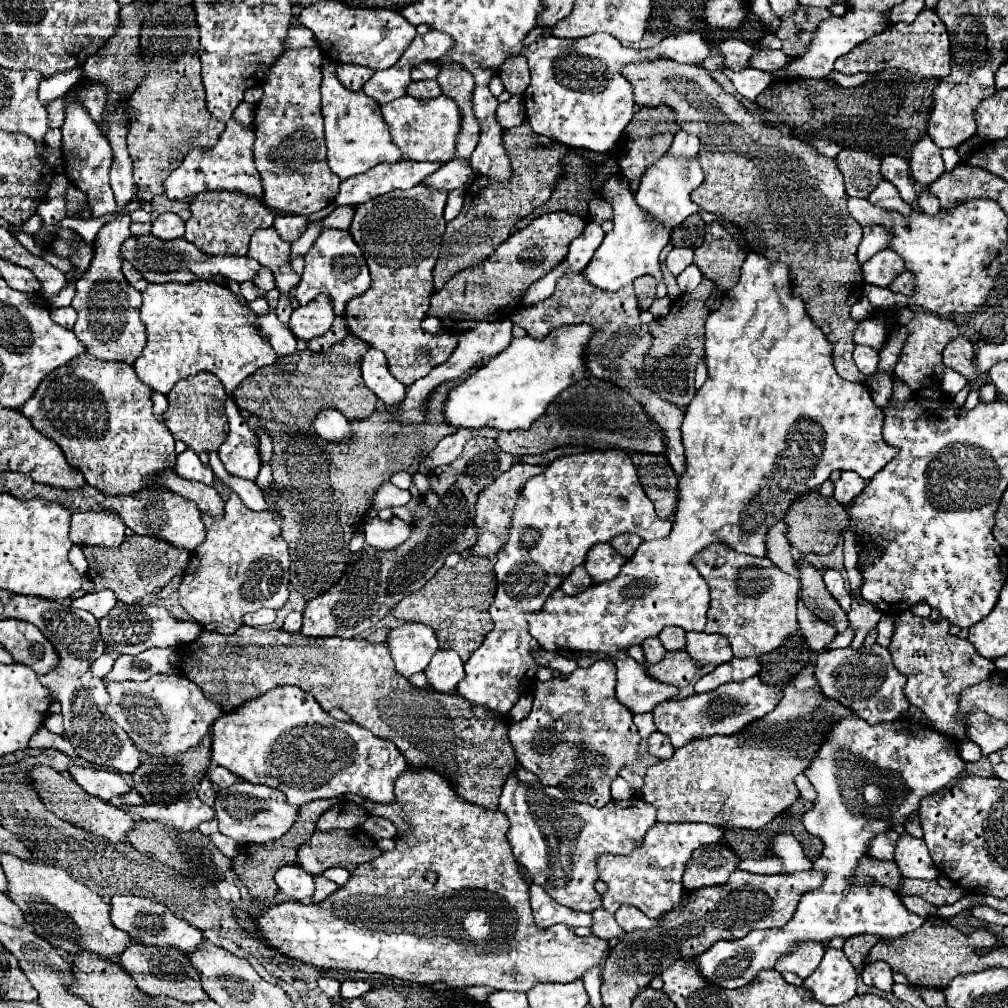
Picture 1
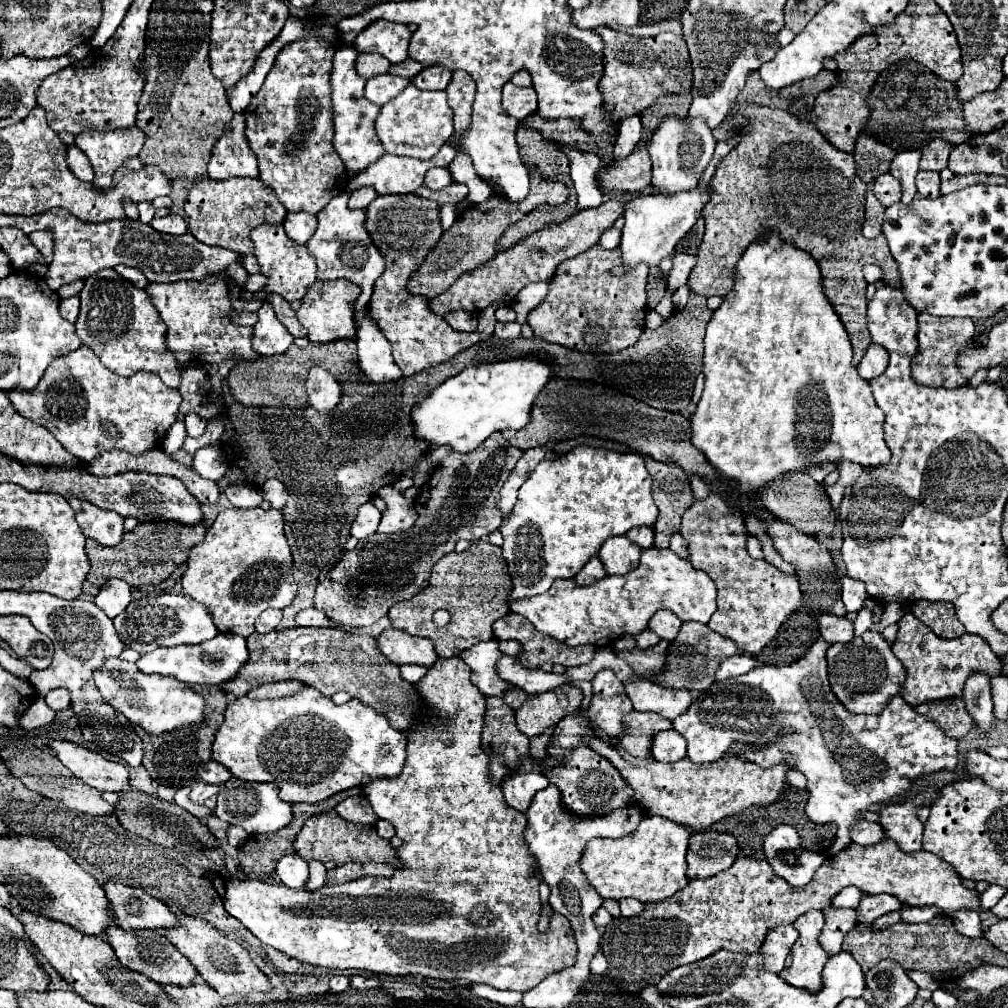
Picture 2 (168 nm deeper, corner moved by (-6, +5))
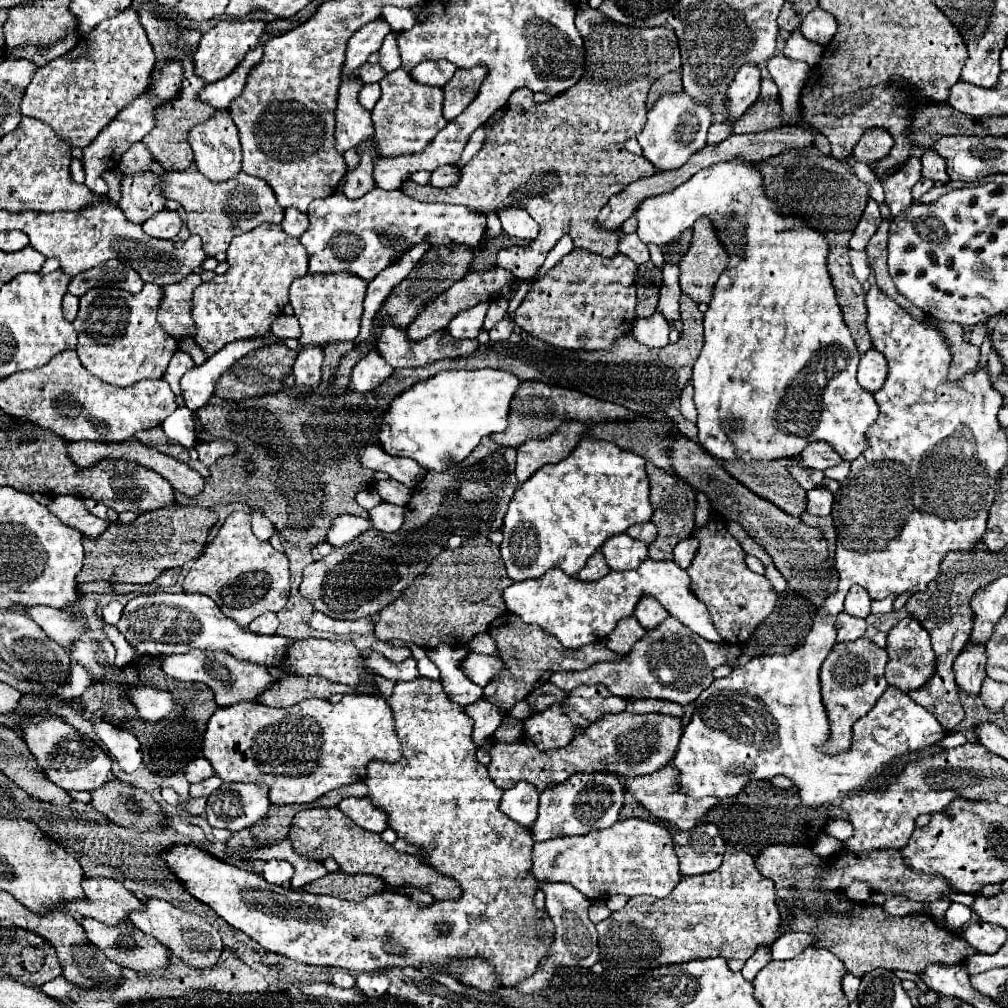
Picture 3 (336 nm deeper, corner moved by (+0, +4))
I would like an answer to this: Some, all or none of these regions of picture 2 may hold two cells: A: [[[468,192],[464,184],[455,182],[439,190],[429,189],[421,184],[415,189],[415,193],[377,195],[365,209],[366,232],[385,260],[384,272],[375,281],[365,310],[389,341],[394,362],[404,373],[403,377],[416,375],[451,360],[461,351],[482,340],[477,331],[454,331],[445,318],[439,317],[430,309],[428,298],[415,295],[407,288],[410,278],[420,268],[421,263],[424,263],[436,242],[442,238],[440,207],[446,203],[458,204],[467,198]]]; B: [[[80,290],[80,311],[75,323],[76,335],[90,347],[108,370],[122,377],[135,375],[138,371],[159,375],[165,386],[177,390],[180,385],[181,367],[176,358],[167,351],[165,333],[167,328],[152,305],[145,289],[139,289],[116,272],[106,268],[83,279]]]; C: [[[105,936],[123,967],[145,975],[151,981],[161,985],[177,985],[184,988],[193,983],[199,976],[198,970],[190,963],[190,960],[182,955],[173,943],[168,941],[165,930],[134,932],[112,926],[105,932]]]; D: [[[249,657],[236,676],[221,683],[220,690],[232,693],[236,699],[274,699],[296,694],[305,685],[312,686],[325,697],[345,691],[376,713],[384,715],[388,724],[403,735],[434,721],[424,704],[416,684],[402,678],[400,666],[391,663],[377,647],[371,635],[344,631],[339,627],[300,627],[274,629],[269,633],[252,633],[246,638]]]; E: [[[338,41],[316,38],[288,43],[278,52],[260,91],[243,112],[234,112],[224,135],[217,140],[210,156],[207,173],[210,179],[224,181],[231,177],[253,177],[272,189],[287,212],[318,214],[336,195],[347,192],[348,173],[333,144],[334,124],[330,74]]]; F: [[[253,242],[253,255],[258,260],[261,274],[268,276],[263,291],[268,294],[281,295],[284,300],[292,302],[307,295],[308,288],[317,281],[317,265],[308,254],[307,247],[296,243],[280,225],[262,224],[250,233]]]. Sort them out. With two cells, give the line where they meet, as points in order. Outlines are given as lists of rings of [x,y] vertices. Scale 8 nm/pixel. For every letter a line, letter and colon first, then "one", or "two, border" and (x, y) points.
A: two, border (415, 194), (433, 199), (440, 206)
B: one
C: one
D: two, border (305, 684), (299, 679), (265, 682), (254, 686), (245, 696)
E: two, border (243, 111), (244, 133), (247, 143), (256, 157), (259, 177)
F: one

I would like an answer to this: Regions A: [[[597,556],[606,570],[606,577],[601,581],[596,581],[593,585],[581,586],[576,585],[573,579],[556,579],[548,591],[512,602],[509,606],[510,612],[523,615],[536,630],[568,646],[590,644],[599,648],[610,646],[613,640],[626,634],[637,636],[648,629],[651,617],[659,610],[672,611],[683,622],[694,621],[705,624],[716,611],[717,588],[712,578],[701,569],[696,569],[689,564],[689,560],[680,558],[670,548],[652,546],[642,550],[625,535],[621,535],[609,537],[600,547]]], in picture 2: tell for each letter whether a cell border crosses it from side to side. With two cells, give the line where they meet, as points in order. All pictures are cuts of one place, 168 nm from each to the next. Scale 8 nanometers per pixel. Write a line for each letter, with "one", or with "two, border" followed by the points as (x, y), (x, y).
A: two, border (643, 550), (640, 553), (637, 565), (631, 570), (623, 574), (606, 574)

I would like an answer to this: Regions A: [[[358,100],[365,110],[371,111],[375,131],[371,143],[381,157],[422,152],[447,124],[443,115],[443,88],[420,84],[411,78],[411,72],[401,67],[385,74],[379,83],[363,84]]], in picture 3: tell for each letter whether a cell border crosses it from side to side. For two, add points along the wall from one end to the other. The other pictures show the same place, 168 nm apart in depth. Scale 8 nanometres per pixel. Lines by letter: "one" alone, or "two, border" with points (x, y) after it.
A: two, border (379, 83), (380, 95), (372, 110)

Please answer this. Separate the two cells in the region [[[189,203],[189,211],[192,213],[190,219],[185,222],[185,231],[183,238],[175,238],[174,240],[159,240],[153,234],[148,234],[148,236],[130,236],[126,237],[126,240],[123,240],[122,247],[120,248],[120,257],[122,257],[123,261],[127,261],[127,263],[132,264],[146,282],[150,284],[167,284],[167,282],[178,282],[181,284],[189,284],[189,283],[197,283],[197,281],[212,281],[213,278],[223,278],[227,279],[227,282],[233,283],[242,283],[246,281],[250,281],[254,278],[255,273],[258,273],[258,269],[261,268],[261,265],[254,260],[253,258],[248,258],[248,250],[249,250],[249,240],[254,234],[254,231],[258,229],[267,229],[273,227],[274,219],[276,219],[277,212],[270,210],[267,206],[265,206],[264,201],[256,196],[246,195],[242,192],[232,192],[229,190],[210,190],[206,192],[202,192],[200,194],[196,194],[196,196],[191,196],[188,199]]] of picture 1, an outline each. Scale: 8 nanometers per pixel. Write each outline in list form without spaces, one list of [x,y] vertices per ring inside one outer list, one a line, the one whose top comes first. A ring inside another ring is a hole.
[[[210,190],[191,196],[188,199],[189,211],[192,213],[190,219],[185,222],[185,240],[197,246],[202,252],[209,256],[246,256],[249,250],[249,240],[258,229],[273,227],[277,212],[265,206],[264,201],[256,196],[246,195],[242,192],[229,190]]]
[[[153,234],[148,236],[130,236],[123,240],[120,248],[120,257],[123,261],[132,264],[146,282],[150,284],[167,284],[178,282],[181,284],[197,283],[197,281],[212,281],[213,278],[227,279],[227,282],[242,283],[254,278],[261,265],[253,258],[246,256],[209,256],[197,246],[185,240],[159,240]]]

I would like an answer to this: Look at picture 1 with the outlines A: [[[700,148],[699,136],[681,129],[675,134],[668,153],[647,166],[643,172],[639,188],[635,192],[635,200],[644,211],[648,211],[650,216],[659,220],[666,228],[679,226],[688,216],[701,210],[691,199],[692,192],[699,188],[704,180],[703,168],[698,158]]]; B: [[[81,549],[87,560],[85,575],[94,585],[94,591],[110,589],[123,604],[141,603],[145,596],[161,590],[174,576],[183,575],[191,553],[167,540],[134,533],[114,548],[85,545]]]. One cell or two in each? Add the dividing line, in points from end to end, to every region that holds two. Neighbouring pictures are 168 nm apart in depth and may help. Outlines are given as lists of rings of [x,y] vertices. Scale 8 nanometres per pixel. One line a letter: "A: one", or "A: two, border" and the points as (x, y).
A: two, border (667, 153), (681, 157), (697, 155)
B: one

